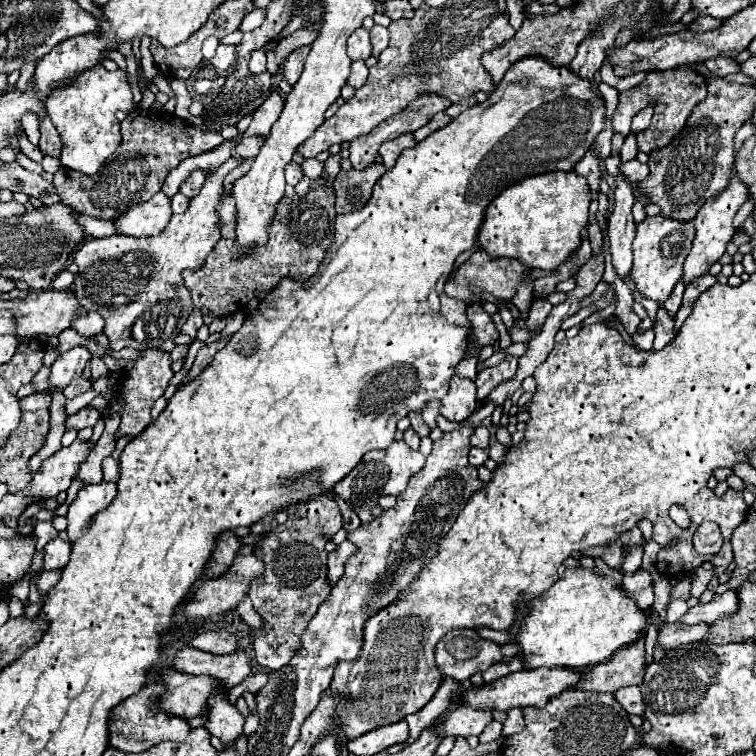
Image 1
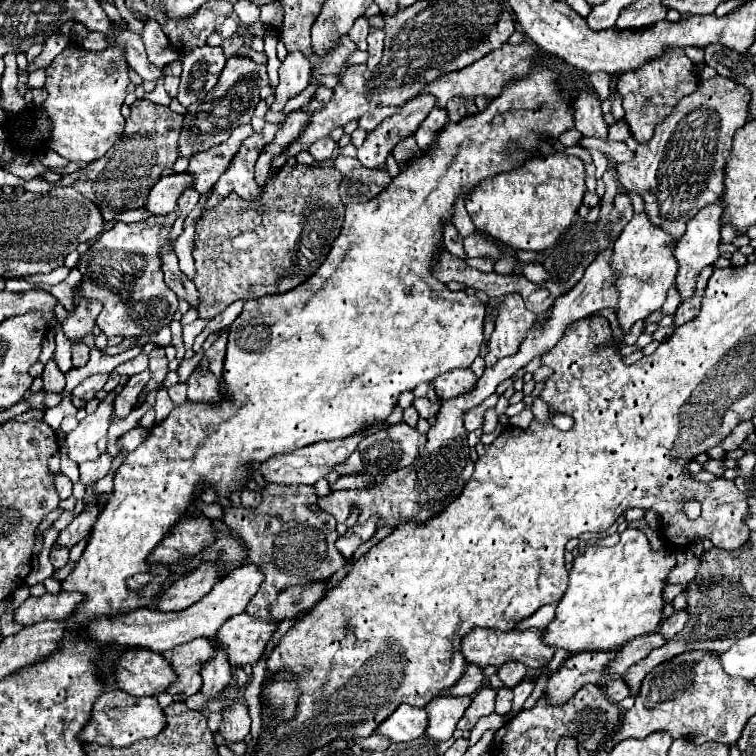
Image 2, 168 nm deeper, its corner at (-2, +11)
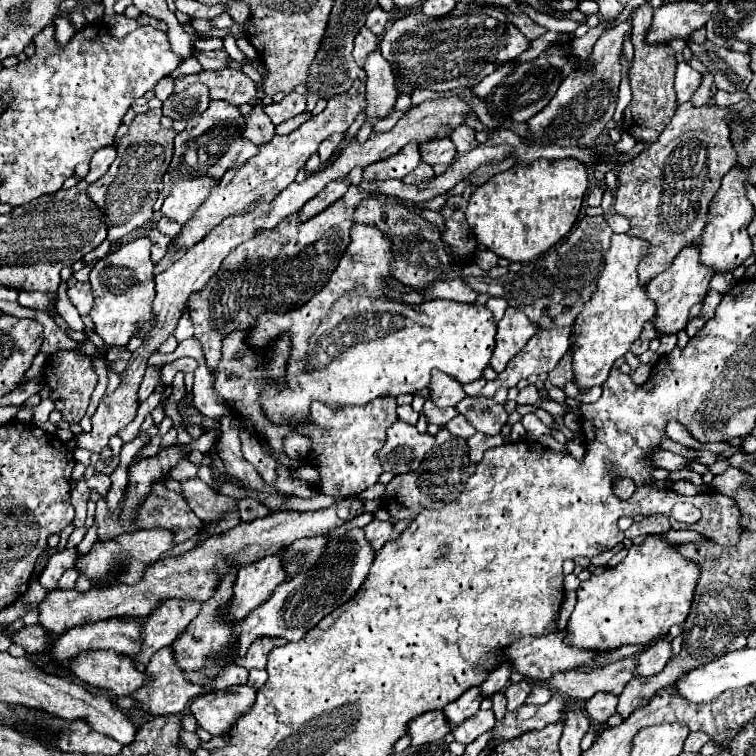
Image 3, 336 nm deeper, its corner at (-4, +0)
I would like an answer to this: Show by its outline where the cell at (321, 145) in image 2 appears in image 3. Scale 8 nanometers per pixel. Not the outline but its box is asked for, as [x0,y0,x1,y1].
[319,133,345,163]

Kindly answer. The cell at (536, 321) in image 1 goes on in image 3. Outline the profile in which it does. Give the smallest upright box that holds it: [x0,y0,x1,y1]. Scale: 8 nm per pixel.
[491,307,537,373]

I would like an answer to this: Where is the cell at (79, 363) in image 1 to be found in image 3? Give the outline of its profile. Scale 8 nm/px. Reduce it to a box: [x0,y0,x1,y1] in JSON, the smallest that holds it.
[69,283,93,315]

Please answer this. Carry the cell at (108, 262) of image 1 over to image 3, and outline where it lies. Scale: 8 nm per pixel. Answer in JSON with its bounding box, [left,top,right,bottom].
[91,237,155,347]

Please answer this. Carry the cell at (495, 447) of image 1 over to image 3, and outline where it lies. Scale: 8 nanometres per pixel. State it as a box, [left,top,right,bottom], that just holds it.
[457,395,507,435]

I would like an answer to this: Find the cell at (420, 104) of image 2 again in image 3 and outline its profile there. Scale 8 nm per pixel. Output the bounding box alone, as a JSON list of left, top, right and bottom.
[363,143,421,181]

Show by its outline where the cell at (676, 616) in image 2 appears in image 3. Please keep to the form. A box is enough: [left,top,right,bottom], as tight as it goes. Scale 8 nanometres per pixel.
[633,639,671,677]

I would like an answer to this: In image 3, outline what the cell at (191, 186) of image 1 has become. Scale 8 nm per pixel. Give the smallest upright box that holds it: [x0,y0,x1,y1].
[209,139,259,179]

